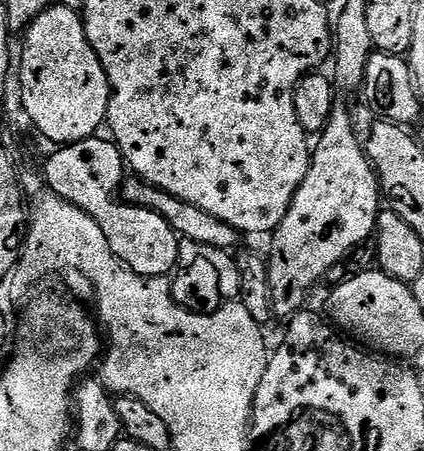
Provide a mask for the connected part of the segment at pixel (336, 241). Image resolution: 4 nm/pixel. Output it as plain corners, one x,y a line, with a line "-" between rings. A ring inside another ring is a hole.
335,110
313,144
308,177
304,177
284,221
272,233
274,248
268,254
268,266
273,314
290,317
303,310
310,290
353,247
375,234
383,207
378,172
370,164
351,112

